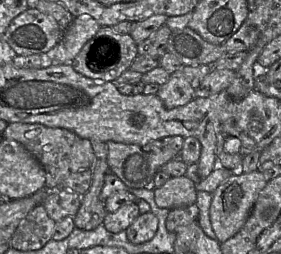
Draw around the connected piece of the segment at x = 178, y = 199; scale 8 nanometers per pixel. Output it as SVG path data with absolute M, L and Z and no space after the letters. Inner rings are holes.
M186 176L171 177L164 185L154 189L156 204L169 210L190 206L197 201L196 184Z

